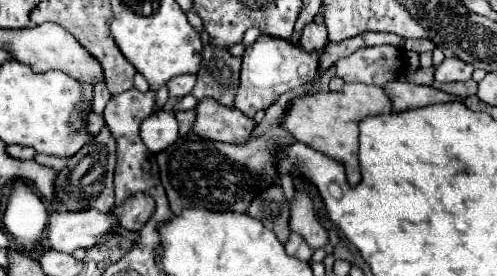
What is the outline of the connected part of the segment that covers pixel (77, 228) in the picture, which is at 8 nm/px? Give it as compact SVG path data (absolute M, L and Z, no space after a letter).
M54 211L46 231L48 245L60 253L92 247L112 233L116 217L100 211Z

